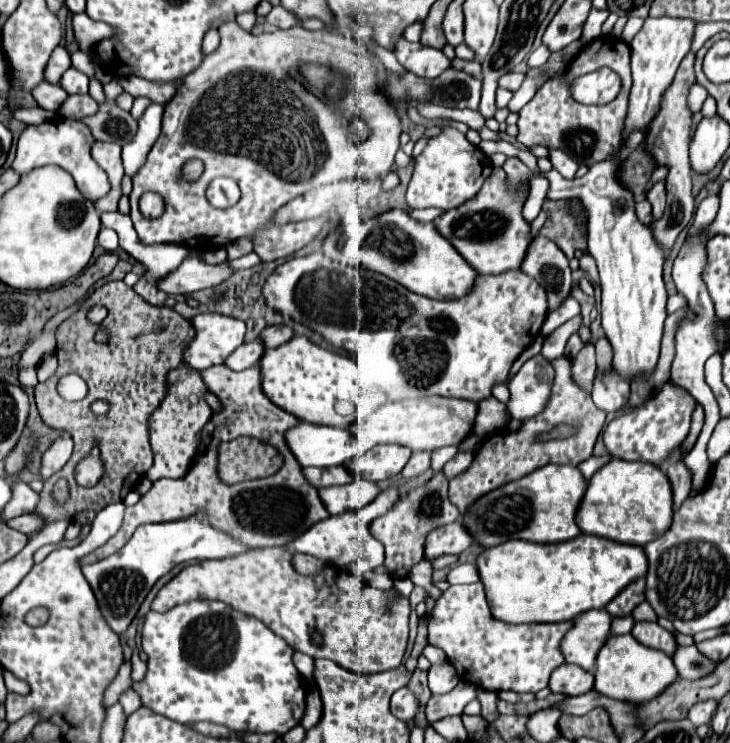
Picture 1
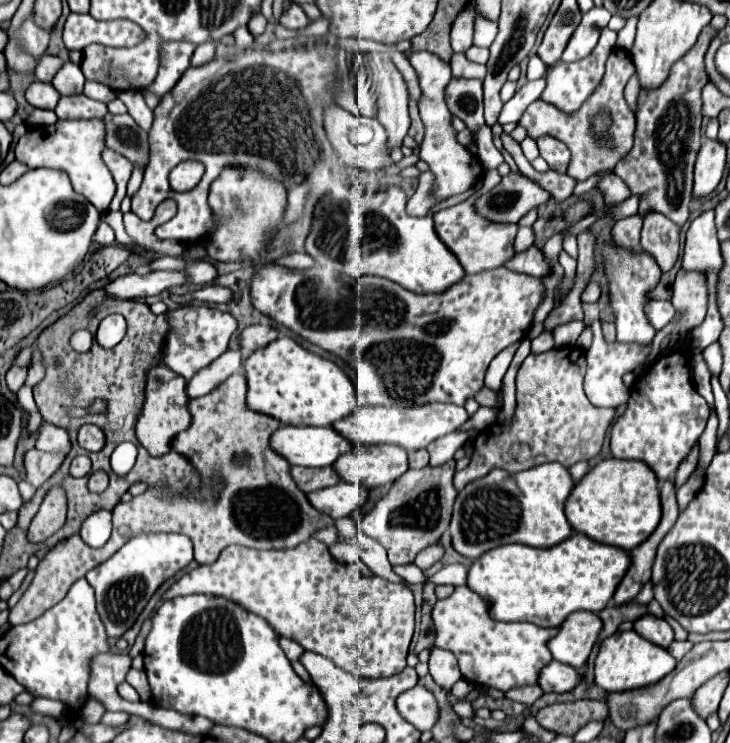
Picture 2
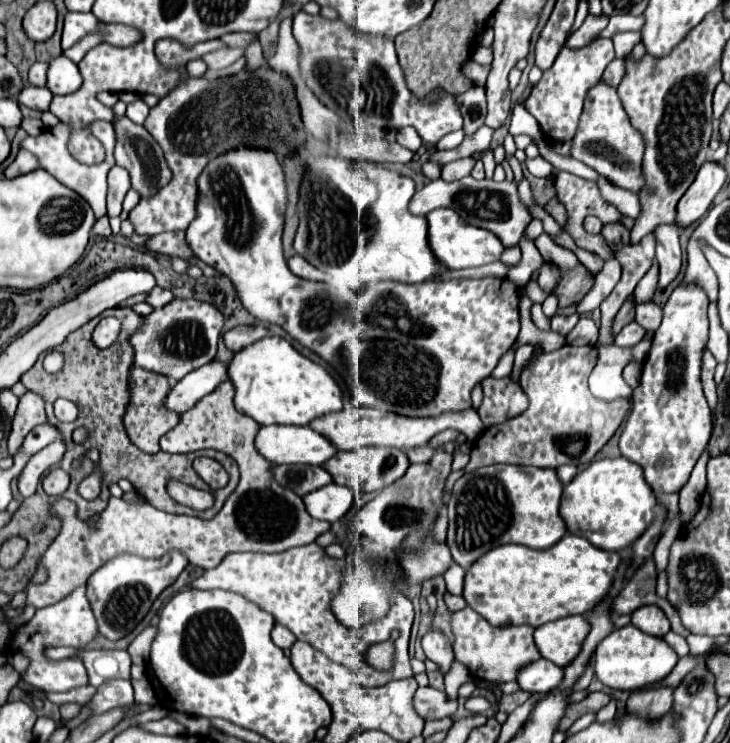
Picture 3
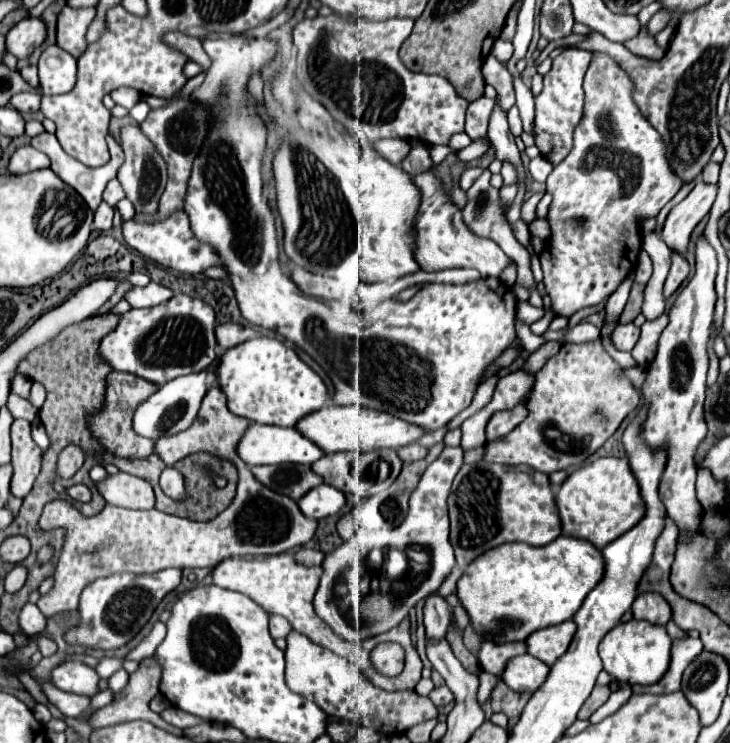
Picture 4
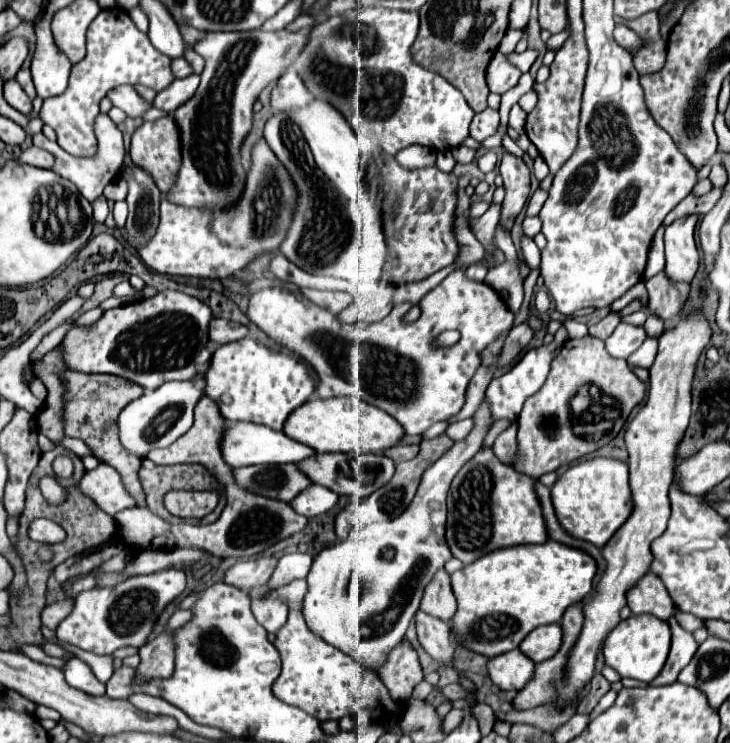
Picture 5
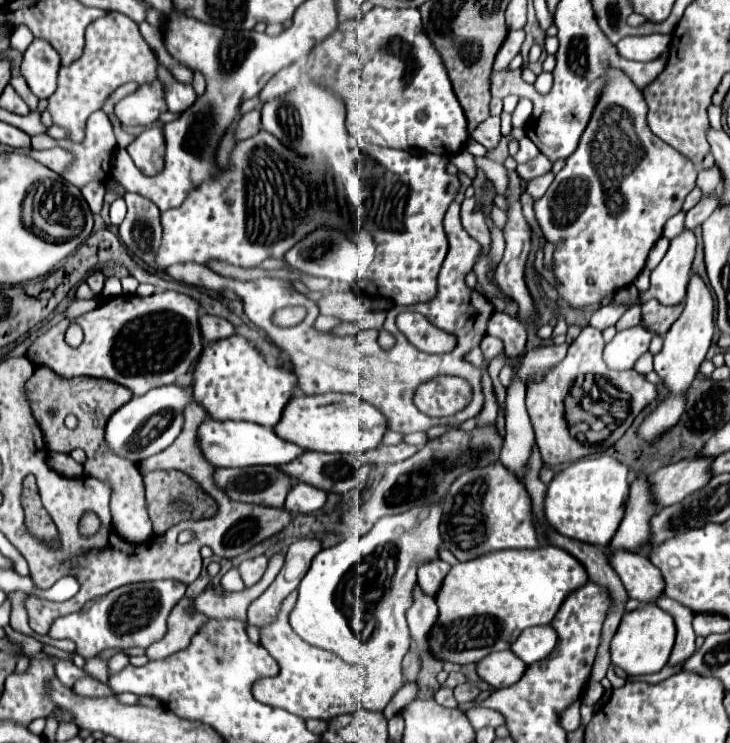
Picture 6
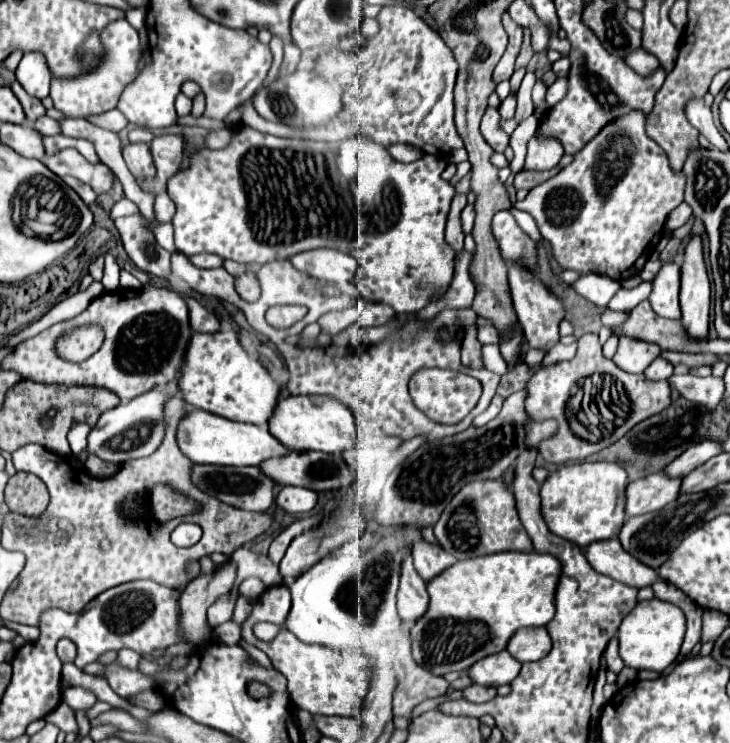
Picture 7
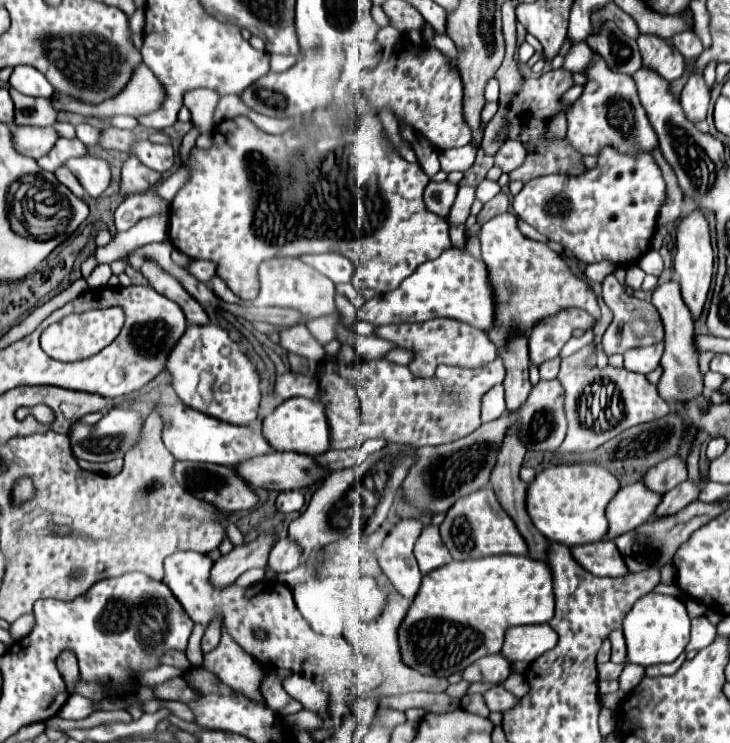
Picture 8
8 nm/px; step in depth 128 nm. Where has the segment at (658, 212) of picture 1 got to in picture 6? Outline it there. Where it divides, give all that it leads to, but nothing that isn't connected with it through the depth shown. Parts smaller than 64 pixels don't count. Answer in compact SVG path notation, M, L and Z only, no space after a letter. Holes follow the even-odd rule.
M648 300L640 306L642 308L642 326L654 334L664 336L668 332L668 328L679 318L683 307L683 304L663 306L656 304L654 300Z

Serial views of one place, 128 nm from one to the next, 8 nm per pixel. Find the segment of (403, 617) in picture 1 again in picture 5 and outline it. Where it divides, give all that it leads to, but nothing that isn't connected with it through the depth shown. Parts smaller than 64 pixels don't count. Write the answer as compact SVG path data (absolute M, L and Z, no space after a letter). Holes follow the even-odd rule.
M260 556L252 560L236 562L224 576L224 582L230 586L236 586L240 590L248 590L254 586L262 586L268 582L276 568L276 558L272 556ZM294 580L294 582L282 586L280 590L272 592L272 594L268 594L268 596L278 596L278 598L282 598L288 606L296 604L296 608L302 608L304 592L306 592L306 580ZM406 640L396 648L396 652L392 652L392 656L388 656L388 664L380 668L380 680L388 688L392 700L400 704L410 698L414 686L422 680L418 656Z

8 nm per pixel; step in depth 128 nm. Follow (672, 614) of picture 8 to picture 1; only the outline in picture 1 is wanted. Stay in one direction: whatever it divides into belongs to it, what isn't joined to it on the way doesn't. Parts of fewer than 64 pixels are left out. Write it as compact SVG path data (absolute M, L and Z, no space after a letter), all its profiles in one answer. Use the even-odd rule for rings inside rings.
M624 634L624 636L612 636L600 648L598 658L596 658L594 676L596 676L594 686L598 692L612 696L616 700L644 704L644 702L656 698L660 692L664 692L664 688L676 680L678 672L668 654L640 644L632 634Z

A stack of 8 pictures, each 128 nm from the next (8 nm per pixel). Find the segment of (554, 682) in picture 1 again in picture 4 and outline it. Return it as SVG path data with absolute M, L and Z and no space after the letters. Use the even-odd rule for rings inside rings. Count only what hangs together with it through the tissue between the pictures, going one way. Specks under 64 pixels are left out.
M530 654L510 658L500 674L502 682L514 692L534 692L544 684L544 676L548 676L548 666Z

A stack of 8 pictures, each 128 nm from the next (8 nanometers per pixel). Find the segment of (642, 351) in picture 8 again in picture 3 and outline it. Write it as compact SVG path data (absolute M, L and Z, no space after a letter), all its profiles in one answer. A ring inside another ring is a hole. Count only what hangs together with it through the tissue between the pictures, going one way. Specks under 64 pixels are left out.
M630 322L630 324L626 324L626 326L622 328L622 332L616 336L616 342L614 342L614 344L632 348L636 342L640 342L640 340L644 338L644 334L646 334L646 330L644 330L640 324ZM630 362L623 370L623 378L632 389L636 388L639 384L641 369L641 363Z

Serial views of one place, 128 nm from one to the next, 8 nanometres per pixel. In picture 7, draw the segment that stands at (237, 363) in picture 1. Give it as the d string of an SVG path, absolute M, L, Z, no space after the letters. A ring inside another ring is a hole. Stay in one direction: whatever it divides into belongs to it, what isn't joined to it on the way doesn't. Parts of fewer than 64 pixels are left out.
M154 388L154 390L150 390L142 396L136 396L128 402L120 402L112 410L106 410L100 416L98 424L88 434L88 446L84 452L78 454L80 462L86 462L86 458L90 454L94 454L106 462L114 462L114 464L122 464L130 458L150 456L160 446L160 442L164 438L162 408L164 408L166 400L168 400L168 396L160 388Z

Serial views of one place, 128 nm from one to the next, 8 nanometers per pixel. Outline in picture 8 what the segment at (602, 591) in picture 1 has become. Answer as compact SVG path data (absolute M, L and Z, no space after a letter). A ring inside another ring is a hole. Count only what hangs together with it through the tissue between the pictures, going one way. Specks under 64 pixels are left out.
M490 556L480 560L464 560L432 570L422 576L420 590L398 626L398 644L402 662L420 674L450 676L462 672L466 666L482 656L498 654L504 642L504 632L520 624L546 624L554 616L552 576L546 564L528 560L528 556Z

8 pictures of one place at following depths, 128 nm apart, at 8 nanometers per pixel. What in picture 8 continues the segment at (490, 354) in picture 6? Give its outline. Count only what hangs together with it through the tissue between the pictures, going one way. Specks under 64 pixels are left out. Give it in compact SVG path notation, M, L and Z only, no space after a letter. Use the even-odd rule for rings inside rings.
M448 248L436 260L420 264L412 276L408 276L396 290L386 292L378 298L368 300L360 312L360 320L368 320L374 326L378 324L402 324L402 322L426 322L432 318L454 318L466 324L472 324L488 332L494 316L492 292L488 288L488 270L486 264L466 250Z

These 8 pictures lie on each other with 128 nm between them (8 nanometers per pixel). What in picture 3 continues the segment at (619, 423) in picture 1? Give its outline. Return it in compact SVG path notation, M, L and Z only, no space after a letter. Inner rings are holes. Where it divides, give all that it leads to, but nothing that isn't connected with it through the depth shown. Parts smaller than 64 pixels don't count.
M696 282L680 284L672 292L664 304L662 324L654 334L620 436L622 456L644 470L646 482L654 494L680 492L710 440L712 416L700 382L702 354L708 342L708 304L706 292Z

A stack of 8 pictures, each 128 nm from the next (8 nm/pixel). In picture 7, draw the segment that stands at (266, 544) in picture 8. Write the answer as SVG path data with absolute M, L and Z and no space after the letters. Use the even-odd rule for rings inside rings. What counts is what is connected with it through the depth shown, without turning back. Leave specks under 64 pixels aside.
M228 560L214 568L212 574L192 580L180 596L184 640L200 644L210 638L206 626L206 610L224 594L228 594L236 580L236 562Z

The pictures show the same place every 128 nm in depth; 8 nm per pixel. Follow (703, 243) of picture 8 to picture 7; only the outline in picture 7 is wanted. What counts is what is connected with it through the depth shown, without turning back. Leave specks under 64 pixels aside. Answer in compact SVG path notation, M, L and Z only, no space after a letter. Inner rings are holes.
M692 236L684 248L684 264L680 268L680 308L682 324L690 336L706 338L710 320L710 278L700 236Z

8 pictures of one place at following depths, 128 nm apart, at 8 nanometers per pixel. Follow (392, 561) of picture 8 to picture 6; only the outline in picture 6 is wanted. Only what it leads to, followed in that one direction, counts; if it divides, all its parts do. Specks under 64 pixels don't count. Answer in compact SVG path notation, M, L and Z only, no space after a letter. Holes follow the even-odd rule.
M420 586L414 588L412 600L414 600L414 602L412 602L412 606L408 608L408 612L406 612L408 626L410 626L410 634L412 634L412 640L414 640L416 644L424 644L432 622L436 622L438 608L436 608L434 598L428 596L428 594L424 594L424 592L420 590Z

